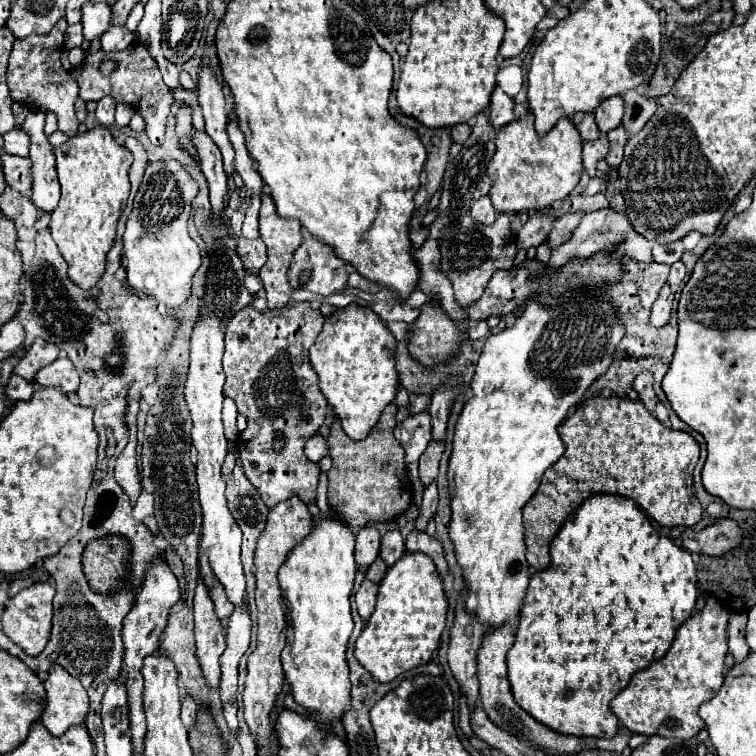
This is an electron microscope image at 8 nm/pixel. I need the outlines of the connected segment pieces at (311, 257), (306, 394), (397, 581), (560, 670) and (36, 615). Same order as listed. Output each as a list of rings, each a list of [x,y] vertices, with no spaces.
[[[305,238],[295,250],[287,272],[293,288],[303,288],[319,296],[343,292],[347,288],[347,264],[335,256],[331,246]]]
[[[309,302],[289,304],[281,310],[265,310],[259,312],[253,306],[243,308],[235,314],[225,330],[225,354],[223,354],[223,368],[225,368],[225,386],[223,394],[233,398],[237,404],[239,414],[247,416],[247,430],[239,436],[237,448],[239,458],[243,464],[243,472],[247,480],[259,490],[263,502],[273,508],[275,504],[289,500],[291,496],[299,496],[305,504],[315,502],[317,484],[319,484],[319,466],[309,462],[303,454],[305,442],[317,434],[323,426],[327,400],[317,386],[317,374],[309,364],[309,348],[315,342],[317,334],[325,316],[311,308]]]
[[[405,554],[379,584],[377,606],[355,642],[355,658],[379,682],[391,682],[401,672],[431,662],[447,620],[443,582],[433,560],[425,554]]]
[[[595,494],[595,496],[587,498],[581,504],[581,508],[577,508],[565,520],[563,528],[555,536],[555,540],[551,544],[551,566],[541,572],[535,572],[529,580],[527,592],[523,596],[521,612],[519,612],[519,626],[517,626],[517,634],[515,634],[515,644],[507,652],[509,684],[511,684],[511,692],[515,696],[515,702],[525,712],[529,712],[537,722],[547,724],[551,730],[555,730],[559,734],[571,734],[571,736],[579,736],[579,738],[585,738],[585,736],[611,738],[611,736],[615,736],[619,730],[619,720],[611,712],[609,702],[629,684],[629,680],[635,672],[649,668],[651,662],[665,656],[665,652],[669,650],[669,646],[675,638],[677,628],[693,614],[693,608],[695,608],[699,597],[693,558],[687,550],[675,546],[671,540],[649,540],[649,536],[653,532],[655,532],[653,520],[647,516],[647,512],[643,512],[635,504],[635,500],[623,498],[623,496],[613,496],[613,494]]]
[[[37,582],[37,584],[29,586],[29,588],[23,588],[5,606],[3,630],[29,656],[39,656],[39,652],[43,652],[43,648],[45,648],[47,640],[49,640],[51,616],[53,616],[53,596],[55,596],[55,588],[49,582]]]

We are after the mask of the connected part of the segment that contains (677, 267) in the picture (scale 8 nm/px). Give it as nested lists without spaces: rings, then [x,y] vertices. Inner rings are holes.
[[[683,262],[671,264],[671,274],[669,274],[669,280],[667,282],[671,286],[679,286],[683,282],[683,278],[685,278],[685,264]]]

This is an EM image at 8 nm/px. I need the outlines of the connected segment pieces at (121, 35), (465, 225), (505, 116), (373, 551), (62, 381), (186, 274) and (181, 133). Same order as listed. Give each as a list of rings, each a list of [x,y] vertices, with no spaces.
[[[111,26],[101,36],[101,50],[103,52],[119,52],[125,50],[135,40],[135,34],[129,32],[125,26]]]
[[[499,214],[495,224],[483,226],[471,220],[471,216],[463,216],[459,224],[449,226],[443,232],[441,240],[441,272],[451,280],[455,300],[461,306],[469,306],[483,294],[487,282],[497,270],[509,270],[513,266],[517,254],[515,236],[509,230],[509,216]]]
[[[497,86],[493,96],[491,96],[491,104],[489,104],[489,122],[495,130],[501,130],[503,126],[507,126],[513,120],[513,100]]]
[[[365,526],[357,532],[357,544],[355,544],[355,562],[359,566],[369,568],[373,560],[379,556],[379,542],[381,536],[373,526]]]
[[[63,356],[63,358],[57,358],[55,362],[51,362],[49,366],[41,368],[35,376],[35,384],[37,386],[57,386],[65,394],[71,394],[79,386],[79,376],[77,376],[71,360]]]
[[[149,162],[123,234],[125,270],[129,286],[135,292],[141,292],[165,304],[167,308],[179,308],[189,298],[191,278],[201,266],[199,246],[189,236],[187,228],[191,202],[195,196],[197,182],[181,162]]]
[[[183,106],[177,114],[177,138],[181,142],[181,146],[189,152],[189,154],[195,154],[195,148],[191,144],[191,138],[189,138],[189,132],[191,132],[191,108]]]

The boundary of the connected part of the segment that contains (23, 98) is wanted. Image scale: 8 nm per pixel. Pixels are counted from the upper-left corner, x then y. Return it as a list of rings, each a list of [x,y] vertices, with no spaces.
[[[61,18],[53,30],[45,36],[27,36],[23,40],[15,40],[11,58],[9,58],[9,68],[7,68],[7,84],[11,90],[11,100],[27,104],[29,108],[47,108],[55,112],[59,130],[65,132],[67,136],[77,134],[79,120],[75,116],[75,100],[77,100],[77,80],[71,72],[63,70],[59,62],[59,54],[63,50],[65,42],[65,30],[67,30],[67,20]]]

